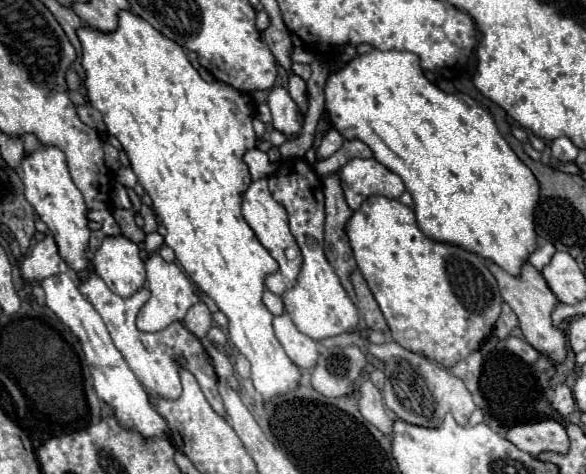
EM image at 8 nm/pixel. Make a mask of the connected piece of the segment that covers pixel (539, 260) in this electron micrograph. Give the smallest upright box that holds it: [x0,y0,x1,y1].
[529,243,555,269]

